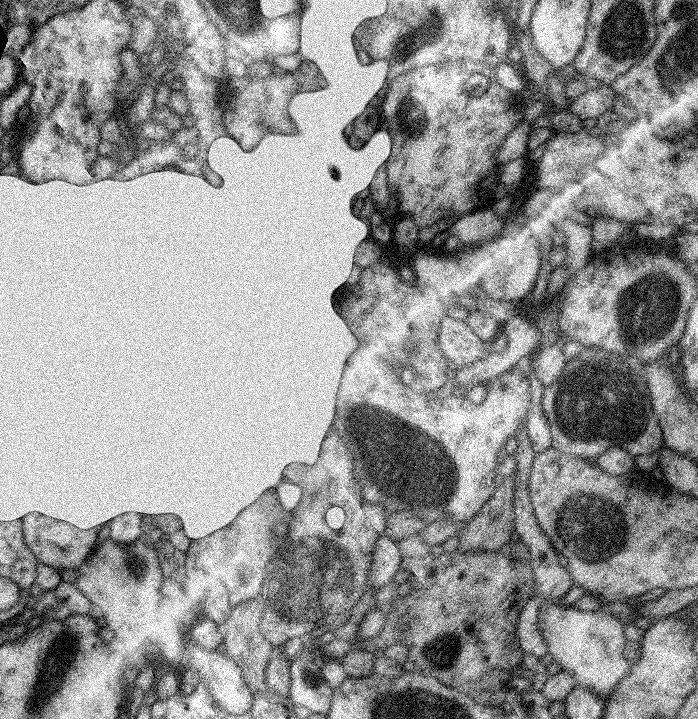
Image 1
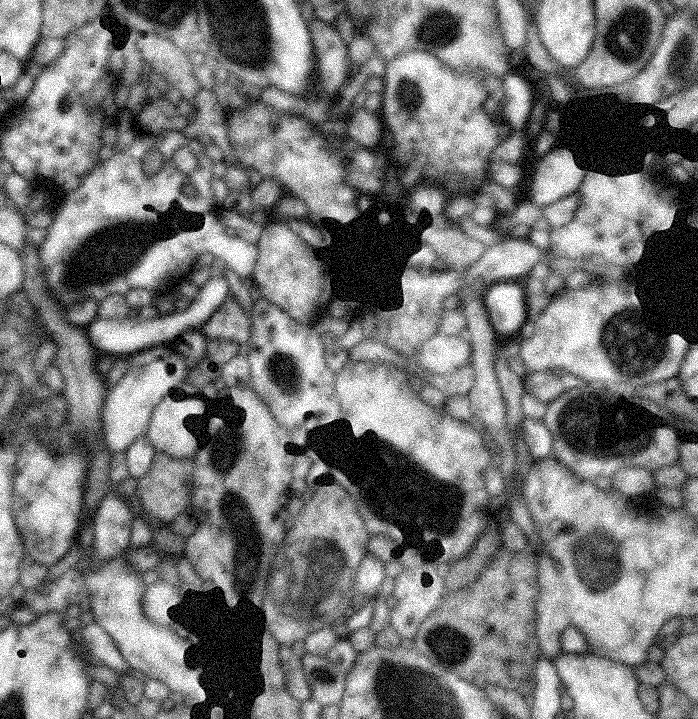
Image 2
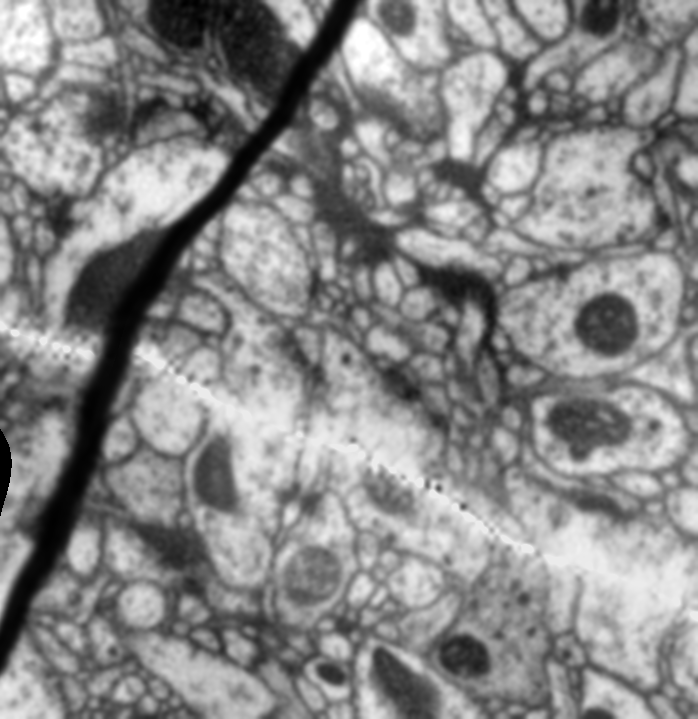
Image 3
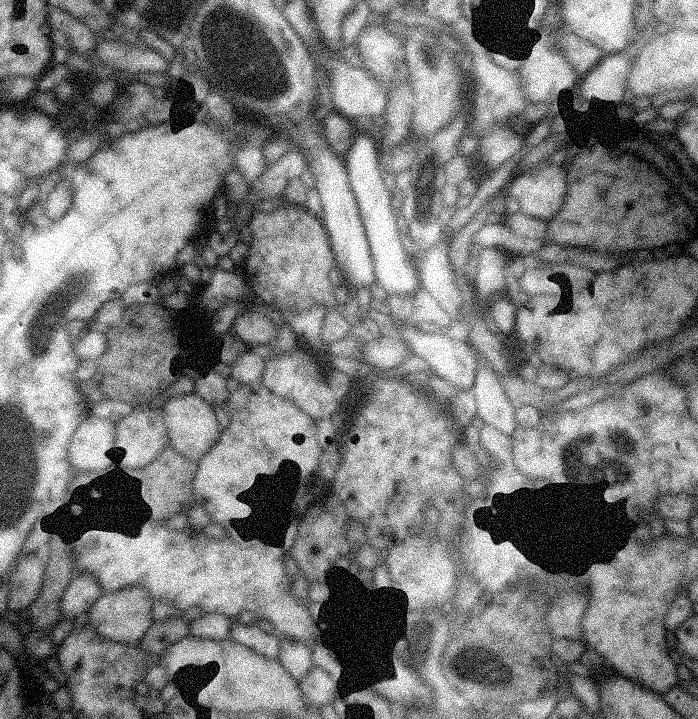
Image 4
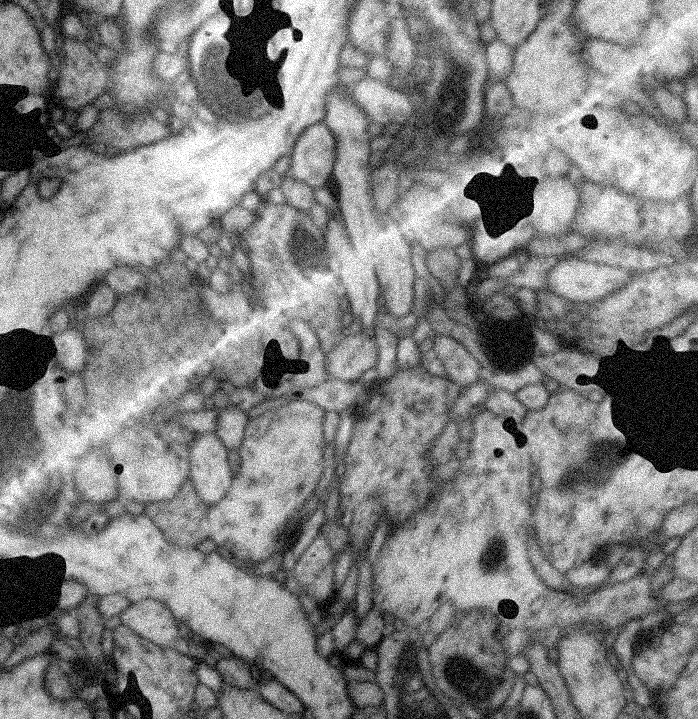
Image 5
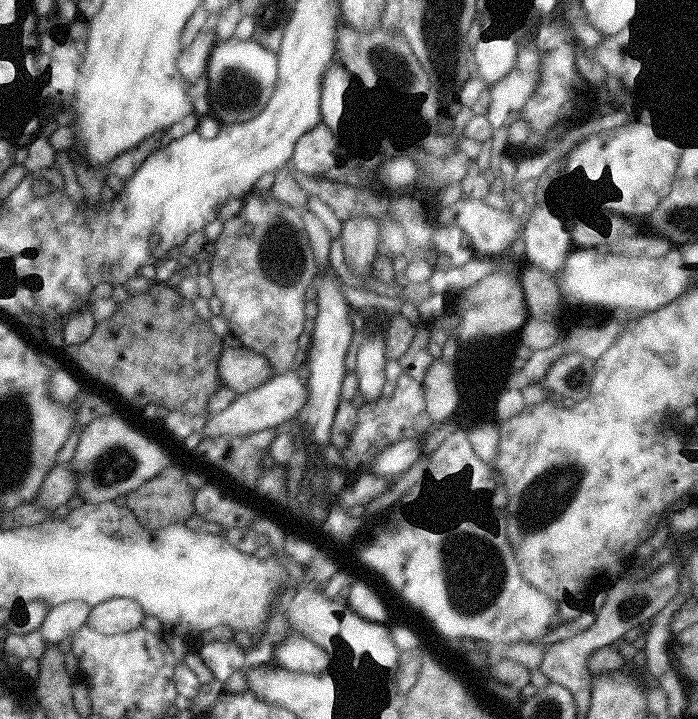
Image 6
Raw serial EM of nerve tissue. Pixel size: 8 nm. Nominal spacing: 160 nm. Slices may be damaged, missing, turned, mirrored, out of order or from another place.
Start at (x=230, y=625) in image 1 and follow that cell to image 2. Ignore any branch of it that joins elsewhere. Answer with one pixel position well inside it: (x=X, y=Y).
(x=274, y=708)

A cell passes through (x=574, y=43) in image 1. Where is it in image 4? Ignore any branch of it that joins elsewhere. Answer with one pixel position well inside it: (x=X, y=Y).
(x=602, y=7)

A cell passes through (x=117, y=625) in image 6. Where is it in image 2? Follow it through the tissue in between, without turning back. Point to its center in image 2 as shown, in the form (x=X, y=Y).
(x=161, y=603)

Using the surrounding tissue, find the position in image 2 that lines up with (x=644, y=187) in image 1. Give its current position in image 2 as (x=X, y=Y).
(x=628, y=226)

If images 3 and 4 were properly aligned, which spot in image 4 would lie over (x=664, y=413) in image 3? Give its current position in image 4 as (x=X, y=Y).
(x=680, y=424)

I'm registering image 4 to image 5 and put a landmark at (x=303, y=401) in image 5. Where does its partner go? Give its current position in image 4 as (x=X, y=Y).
(x=290, y=389)

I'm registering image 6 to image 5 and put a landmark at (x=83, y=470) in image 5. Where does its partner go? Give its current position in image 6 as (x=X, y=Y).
(x=68, y=464)

